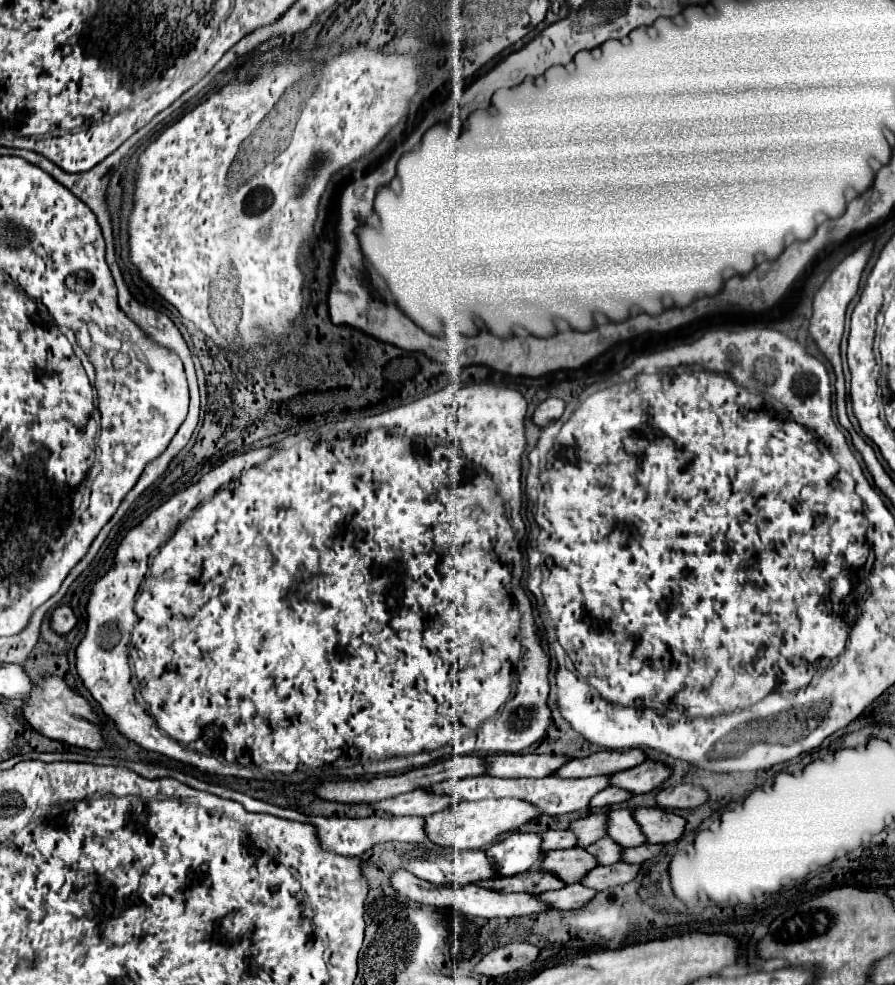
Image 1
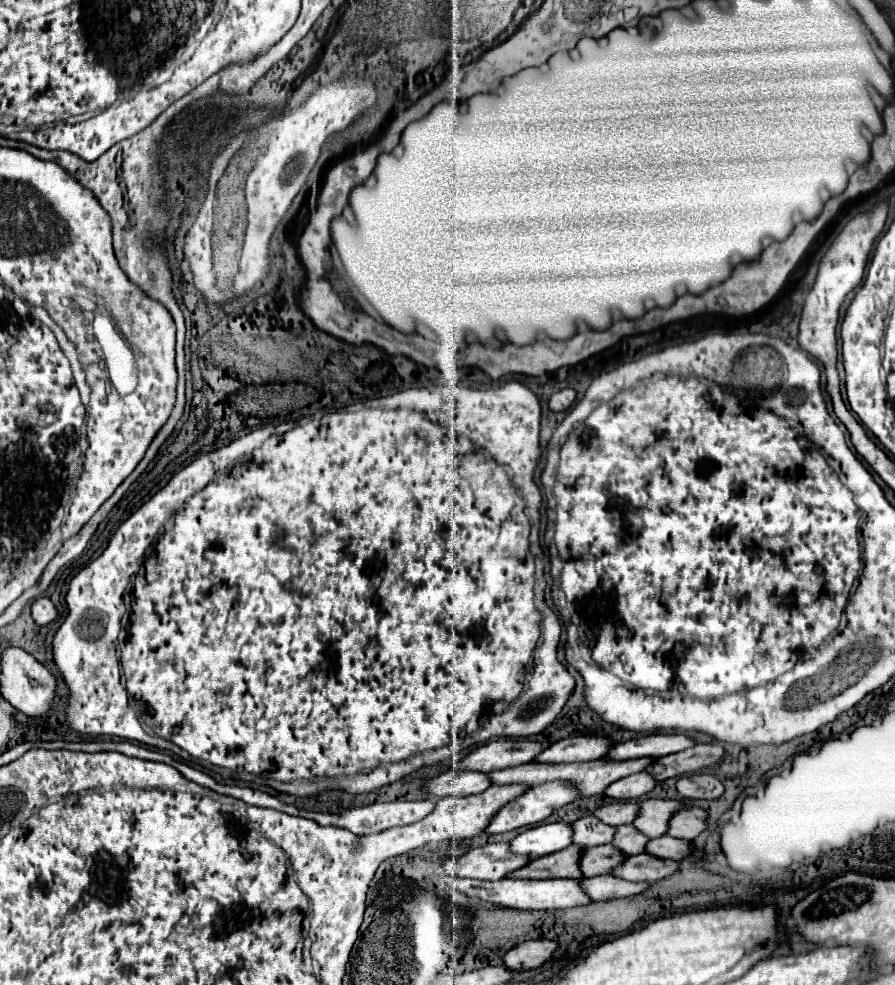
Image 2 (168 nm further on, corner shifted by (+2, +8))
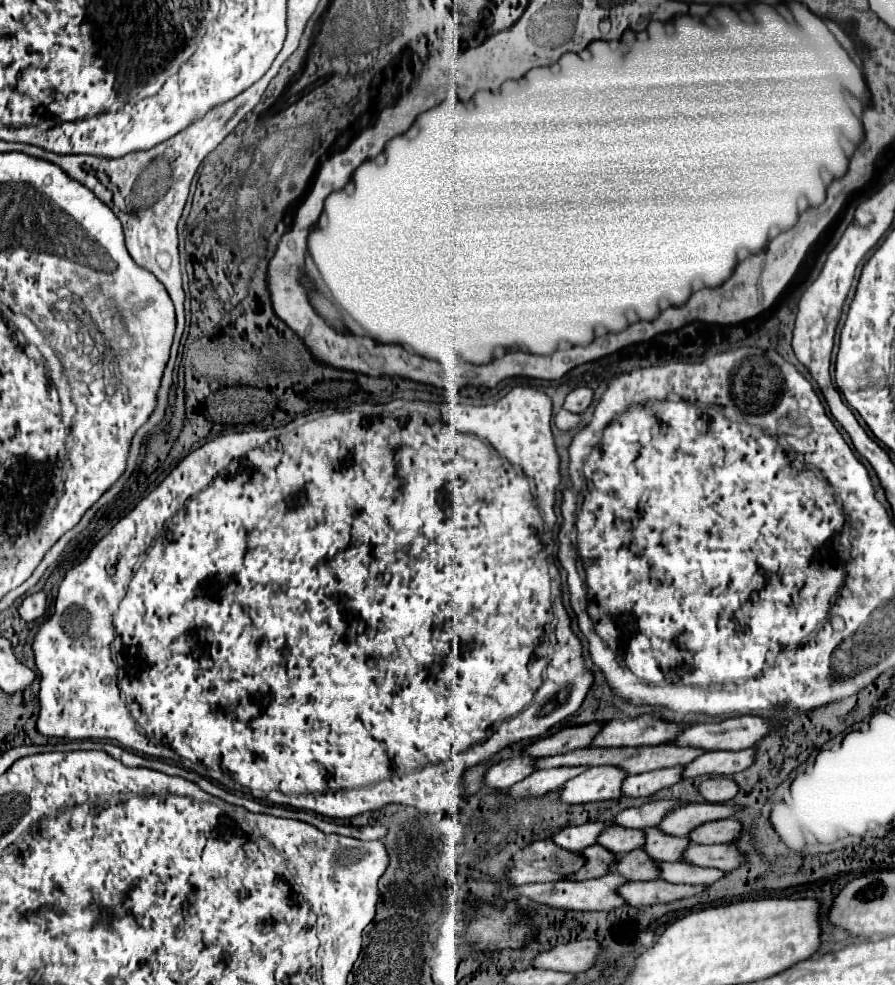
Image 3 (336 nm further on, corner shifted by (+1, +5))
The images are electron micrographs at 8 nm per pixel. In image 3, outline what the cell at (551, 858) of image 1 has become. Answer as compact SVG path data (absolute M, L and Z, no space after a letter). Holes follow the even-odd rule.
M633 850L623 856L617 856L617 868L613 868L613 872L627 876L627 880L655 880L655 878L659 878L655 862L641 850Z

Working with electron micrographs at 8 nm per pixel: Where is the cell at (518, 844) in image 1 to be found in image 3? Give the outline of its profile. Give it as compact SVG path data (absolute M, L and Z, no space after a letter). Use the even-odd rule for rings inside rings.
M589 822L581 826L567 826L555 832L549 840L553 840L561 848L569 848L569 852L579 852L591 844L595 844L599 832L603 830L603 822Z

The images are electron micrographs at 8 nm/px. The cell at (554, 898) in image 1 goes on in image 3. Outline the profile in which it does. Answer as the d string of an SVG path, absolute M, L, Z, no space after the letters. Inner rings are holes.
M643 880L643 882L627 882L625 886L617 888L617 894L627 900L631 906L651 906L659 902L673 902L677 898L693 896L701 892L701 886L687 886L687 884L669 884L665 880Z

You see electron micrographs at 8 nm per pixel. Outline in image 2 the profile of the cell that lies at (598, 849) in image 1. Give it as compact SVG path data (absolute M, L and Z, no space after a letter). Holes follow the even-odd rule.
M620 825L618 831L616 831L614 845L620 847L620 849L624 849L624 853L628 853L628 855L640 855L640 853L646 851L646 843L648 841L650 839L644 837L636 827L632 827L632 825Z

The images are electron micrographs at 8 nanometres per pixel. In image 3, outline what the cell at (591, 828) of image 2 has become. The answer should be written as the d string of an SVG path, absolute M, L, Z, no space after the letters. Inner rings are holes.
M609 824L597 838L597 842L603 846L603 848L609 848L609 852L617 852L617 854L623 854L623 852L631 852L635 848L641 848L643 846L643 838L645 834L641 830L631 830L631 828L625 828L625 826L617 826L617 824Z

